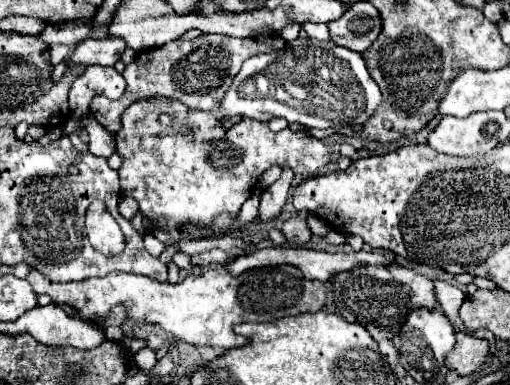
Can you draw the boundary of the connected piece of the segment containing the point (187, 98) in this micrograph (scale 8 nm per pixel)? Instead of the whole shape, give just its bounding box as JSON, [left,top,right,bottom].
[90,34,272,134]

